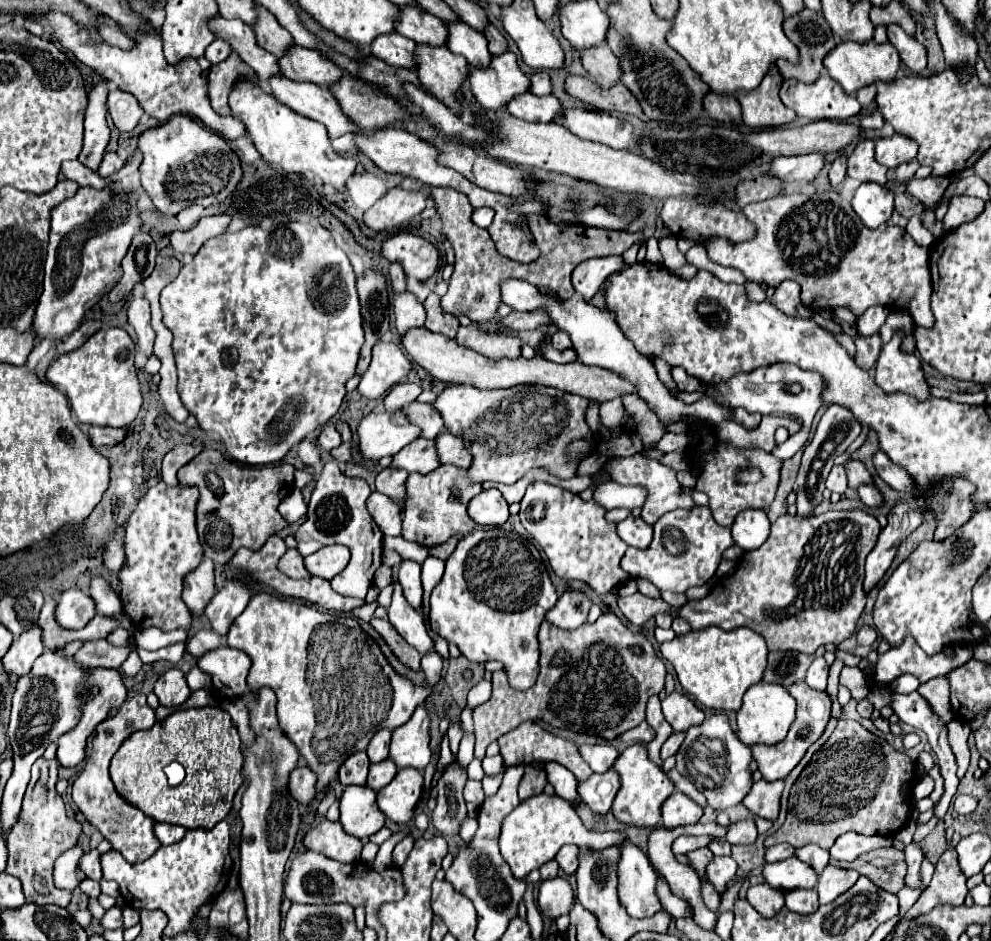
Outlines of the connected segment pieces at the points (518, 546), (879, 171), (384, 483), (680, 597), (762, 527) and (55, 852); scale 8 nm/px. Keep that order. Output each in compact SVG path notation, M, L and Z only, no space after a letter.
M478 527L470 535L462 537L454 549L454 553L446 559L446 571L442 581L432 589L430 595L430 629L444 637L448 643L458 645L464 657L474 663L486 661L502 661L508 673L508 681L512 689L528 689L534 685L538 677L538 629L544 621L548 609L552 609L558 601L556 589L548 577L546 565L540 557L540 551L526 539L514 531L506 531L502 527Z
M860 139L860 143L848 159L848 177L858 179L862 183L886 183L886 167L874 159L874 139Z
M382 469L378 475L376 475L376 489L380 493L386 493L388 497L392 497L394 501L398 501L400 505L404 505L404 499L406 499L406 473L404 469Z
M670 591L661 592L661 598L674 609L679 609L688 602L685 594L676 594Z
M746 509L738 513L732 525L734 543L740 545L744 551L758 549L760 545L766 543L768 535L770 535L770 521L764 509Z
M38 759L32 767L32 785L28 787L24 801L22 801L22 811L18 821L12 825L12 831L6 835L6 847L8 847L8 867L6 873L18 877L24 887L24 895L28 903L34 905L62 905L66 907L72 899L70 891L62 891L54 885L52 879L52 869L54 861L72 845L78 843L78 837L82 835L82 825L76 819L68 819L66 807L62 797L56 793L56 781L58 781L58 763Z

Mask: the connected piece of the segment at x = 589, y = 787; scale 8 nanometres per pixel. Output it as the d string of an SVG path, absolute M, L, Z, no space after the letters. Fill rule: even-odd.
M614 769L602 775L594 773L588 781L582 781L578 785L578 793L582 801L600 817L604 817L610 811L618 789L620 789L620 777Z

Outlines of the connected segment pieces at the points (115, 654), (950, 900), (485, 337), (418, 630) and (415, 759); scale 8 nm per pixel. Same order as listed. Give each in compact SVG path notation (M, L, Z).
M128 631L128 641L120 647L108 643L106 639L96 639L96 641L86 641L84 647L74 655L74 661L80 665L86 665L90 669L104 667L104 669L120 669L122 661L136 651L136 641L134 641L134 631Z
M954 847L946 849L942 857L936 863L936 873L926 887L926 893L920 895L920 899L912 905L912 909L906 913L906 917L916 919L920 915L930 913L936 905L948 903L948 905L962 905L966 899L966 875L962 873L958 865L958 853Z
M462 327L458 329L456 341L460 345L466 345L484 357L490 359L500 359L500 357L520 357L520 347L522 341L516 335L506 335L506 333L490 333L480 327Z
M396 579L392 583L394 583L394 593L392 593L392 605L388 607L388 619L396 627L396 631L406 639L406 643L416 647L418 653L424 655L434 647L434 641L426 631L424 617L420 611L414 611L414 607L408 605L402 593L402 585Z
M418 707L414 715L392 733L389 757L402 769L414 767L424 771L430 763L430 719L426 707Z

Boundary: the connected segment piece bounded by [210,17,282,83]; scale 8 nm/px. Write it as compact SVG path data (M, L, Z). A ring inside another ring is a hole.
M214 17L210 21L210 29L216 33L216 37L226 39L232 45L242 61L246 61L254 69L258 81L266 83L270 77L282 75L282 71L278 71L278 57L256 43L254 29L244 21Z

